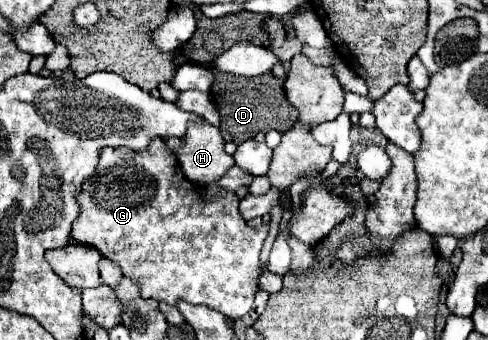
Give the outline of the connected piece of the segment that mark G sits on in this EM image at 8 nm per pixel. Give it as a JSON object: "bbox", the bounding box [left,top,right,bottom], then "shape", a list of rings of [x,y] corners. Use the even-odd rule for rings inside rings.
{"bbox":[71,138,269,320],"shape":[[[153,138],[149,146],[139,152],[129,148],[103,148],[95,174],[81,184],[81,192],[75,196],[81,212],[73,222],[71,238],[97,248],[105,258],[121,266],[125,276],[139,280],[141,292],[147,298],[165,304],[177,304],[179,300],[205,304],[231,320],[239,320],[253,306],[261,276],[259,254],[269,234],[269,224],[257,230],[247,226],[239,216],[239,198],[233,192],[221,190],[211,200],[205,200],[201,192],[201,186],[191,184],[183,176],[177,158],[167,152],[161,138]]]}

